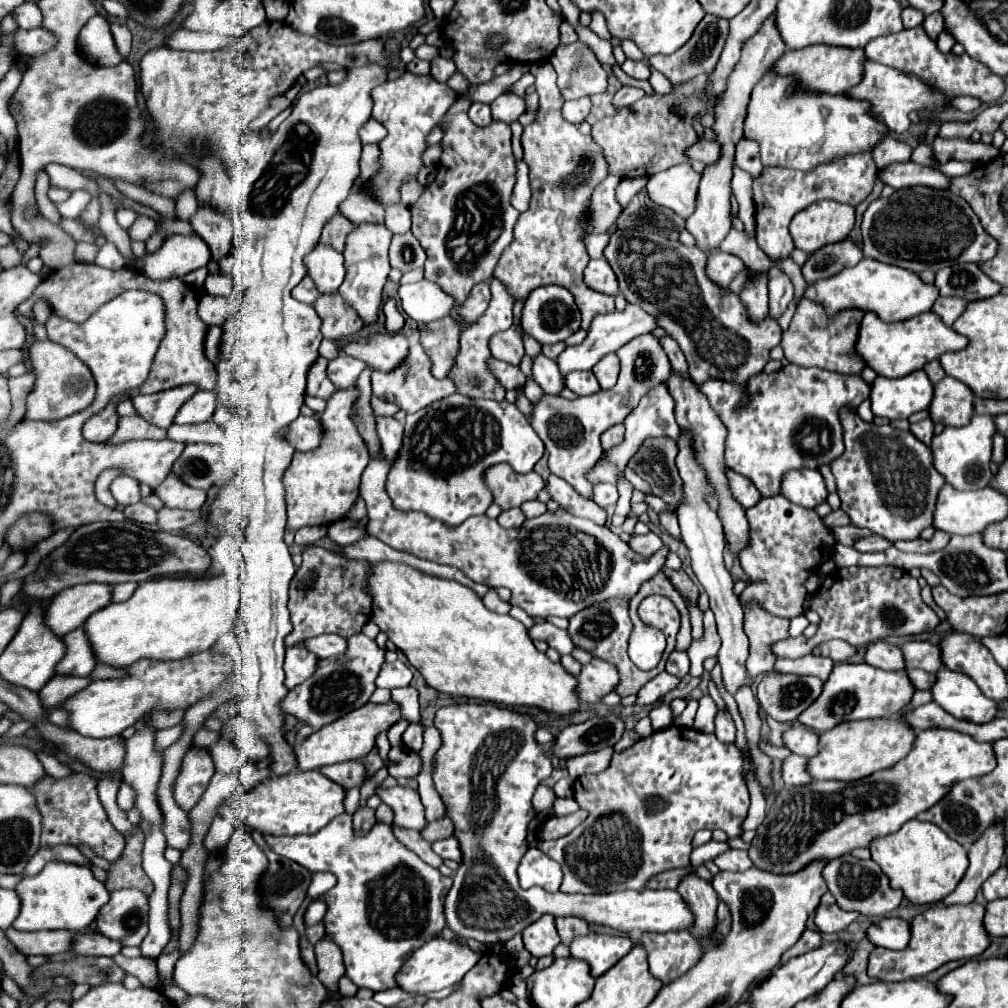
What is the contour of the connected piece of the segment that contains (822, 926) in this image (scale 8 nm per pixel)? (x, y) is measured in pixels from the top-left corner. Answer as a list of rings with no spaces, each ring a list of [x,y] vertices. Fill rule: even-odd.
[[[819,905],[815,925],[821,933],[837,933],[859,917],[857,911],[843,911],[839,905]]]

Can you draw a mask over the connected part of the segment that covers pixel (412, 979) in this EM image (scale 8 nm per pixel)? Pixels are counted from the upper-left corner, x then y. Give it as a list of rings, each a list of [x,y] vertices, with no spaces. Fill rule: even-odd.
[[[441,937],[431,939],[429,943],[425,943],[421,949],[417,949],[407,963],[403,963],[403,967],[399,969],[399,973],[395,975],[397,985],[407,991],[407,993],[415,993],[415,995],[429,995],[433,991],[441,991],[445,987],[451,987],[453,983],[461,981],[463,975],[475,967],[475,963],[481,959],[479,953],[473,953],[467,945],[455,945],[451,941],[445,941]]]

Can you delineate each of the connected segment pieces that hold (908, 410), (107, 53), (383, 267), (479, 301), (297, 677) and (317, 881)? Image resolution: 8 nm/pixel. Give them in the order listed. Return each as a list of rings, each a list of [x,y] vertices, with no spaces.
[[[913,371],[899,379],[877,377],[871,385],[871,411],[889,421],[907,419],[909,415],[929,407],[933,385],[925,371]]]
[[[95,15],[79,33],[79,47],[83,49],[89,63],[97,67],[115,67],[121,63],[121,57],[115,49],[109,21],[101,15]]]
[[[357,225],[357,229],[347,237],[347,249],[345,249],[345,281],[339,287],[339,295],[343,301],[357,311],[361,317],[363,325],[369,327],[377,321],[379,309],[381,309],[381,291],[389,275],[389,243],[391,243],[391,233],[387,231],[385,225]]]
[[[477,283],[471,289],[471,295],[467,295],[467,299],[457,307],[457,313],[459,313],[457,323],[473,323],[473,321],[477,321],[483,315],[483,311],[487,309],[489,299],[491,299],[489,283]]]
[[[303,645],[287,647],[283,664],[286,687],[291,690],[295,685],[309,679],[315,673],[317,661],[319,659],[315,655],[311,655],[311,651],[305,651]]]
[[[313,873],[311,877],[311,885],[309,885],[309,895],[313,899],[317,899],[319,895],[327,893],[331,887],[335,887],[337,879],[333,873]]]

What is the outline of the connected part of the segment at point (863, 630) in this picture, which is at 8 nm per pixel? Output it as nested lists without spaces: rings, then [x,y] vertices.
[[[847,567],[837,569],[825,577],[811,609],[819,613],[821,623],[815,637],[793,637],[773,645],[777,657],[799,659],[831,639],[843,639],[853,647],[867,647],[883,637],[907,637],[921,635],[935,629],[941,621],[933,609],[929,609],[921,599],[921,587],[915,577],[899,567]]]

